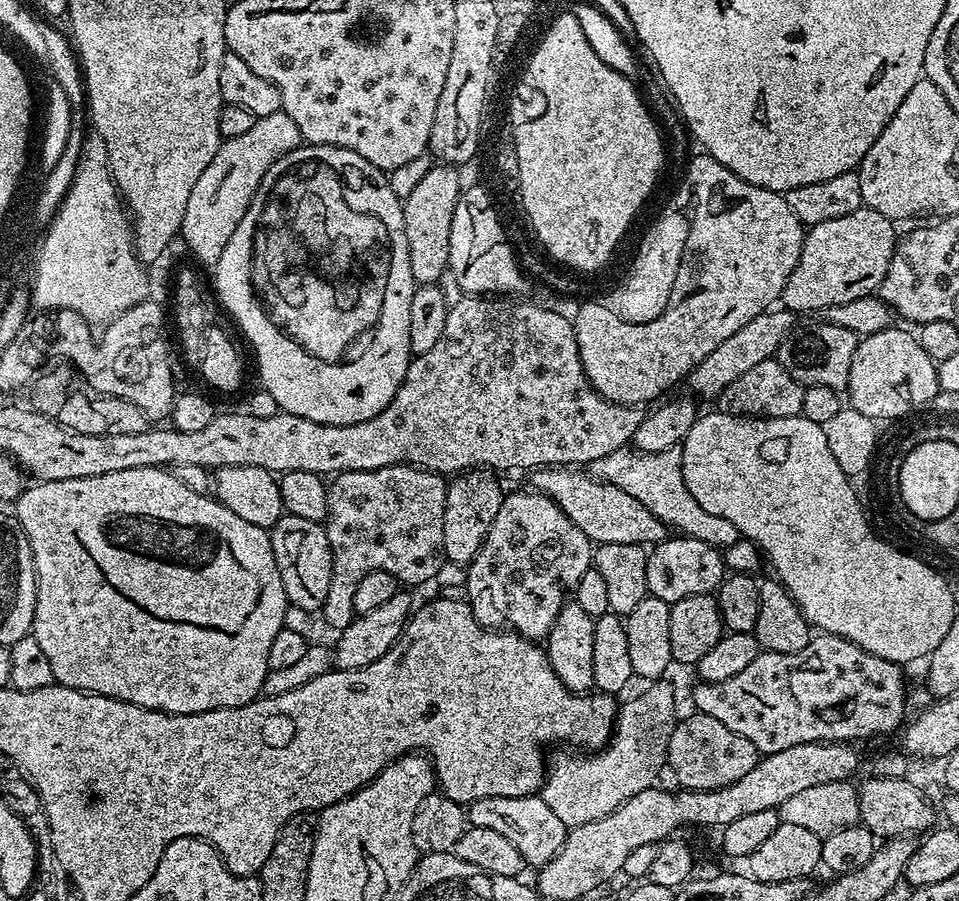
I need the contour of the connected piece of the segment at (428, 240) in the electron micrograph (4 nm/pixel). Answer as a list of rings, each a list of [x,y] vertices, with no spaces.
[[[435,166],[403,197],[404,233],[410,254],[410,274],[417,285],[436,284],[448,272],[450,258],[450,222],[454,222],[454,206],[462,191],[455,167]]]

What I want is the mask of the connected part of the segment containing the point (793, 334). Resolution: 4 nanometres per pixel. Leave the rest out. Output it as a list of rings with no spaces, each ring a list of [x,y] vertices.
[[[823,318],[817,320],[817,324],[793,327],[778,346],[774,359],[805,388],[830,386],[835,392],[843,393],[850,382],[851,366],[861,337],[846,330],[846,326],[834,326]]]

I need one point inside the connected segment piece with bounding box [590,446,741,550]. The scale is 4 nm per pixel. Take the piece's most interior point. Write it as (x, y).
(655, 478)

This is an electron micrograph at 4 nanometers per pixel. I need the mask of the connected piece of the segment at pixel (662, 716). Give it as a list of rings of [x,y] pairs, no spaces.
[[[673,663],[666,678],[661,678],[651,685],[652,688],[645,696],[636,700],[636,705],[629,712],[621,711],[614,735],[603,748],[589,751],[587,754],[572,754],[576,756],[560,756],[551,761],[542,785],[542,795],[546,806],[562,818],[562,822],[569,826],[594,822],[598,818],[606,818],[614,814],[620,806],[626,803],[634,794],[642,794],[642,790],[653,787],[657,783],[656,775],[666,764],[668,743],[674,734],[678,721],[690,718],[694,711],[692,702],[692,688],[688,679],[694,676],[693,669],[686,664]]]

